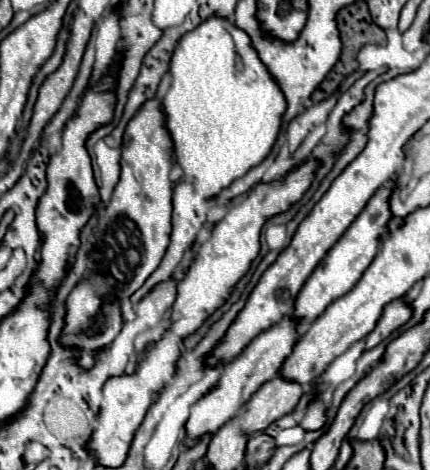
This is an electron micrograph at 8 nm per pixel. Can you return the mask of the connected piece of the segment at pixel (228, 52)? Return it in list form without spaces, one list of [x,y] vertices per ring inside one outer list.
[[[209,17],[181,37],[169,71],[173,75],[173,83],[163,97],[163,111],[167,115],[167,129],[175,143],[175,157],[183,167],[185,177],[195,185],[195,191],[203,197],[213,197],[269,155],[287,103],[277,83],[267,75],[267,67],[259,63],[249,35],[221,17]]]

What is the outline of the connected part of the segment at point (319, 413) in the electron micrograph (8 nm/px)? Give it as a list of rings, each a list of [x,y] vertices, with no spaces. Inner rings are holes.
[[[317,397],[305,411],[305,417],[301,421],[301,427],[307,431],[315,431],[321,429],[325,423],[325,405],[321,401],[321,397]]]

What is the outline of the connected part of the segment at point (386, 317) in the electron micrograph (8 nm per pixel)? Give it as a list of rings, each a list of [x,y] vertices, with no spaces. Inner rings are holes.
[[[397,299],[393,303],[389,303],[383,309],[381,319],[377,321],[375,329],[365,337],[365,349],[373,349],[375,345],[379,345],[383,339],[387,339],[395,329],[399,329],[403,323],[407,323],[407,319],[411,317],[411,309],[409,305],[405,305],[403,299]]]

